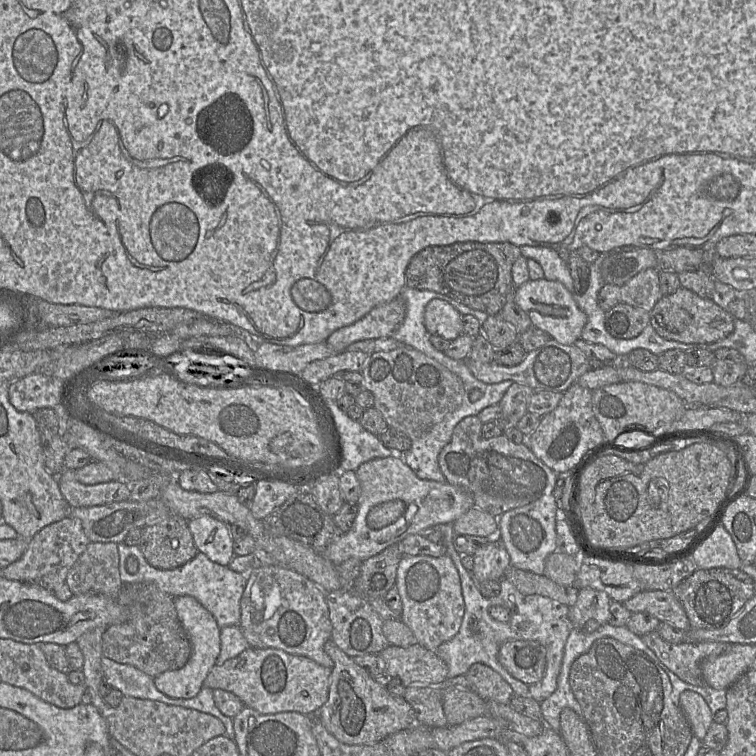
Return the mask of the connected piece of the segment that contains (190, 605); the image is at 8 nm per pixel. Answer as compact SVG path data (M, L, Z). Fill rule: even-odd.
M192 596L174 597L174 606L191 643L191 656L182 668L165 671L156 676L154 684L160 692L168 697L190 699L200 692L209 671L216 665L220 653L220 628L213 615Z

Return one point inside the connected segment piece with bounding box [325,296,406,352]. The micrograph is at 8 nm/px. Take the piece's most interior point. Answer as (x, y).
(383, 320)

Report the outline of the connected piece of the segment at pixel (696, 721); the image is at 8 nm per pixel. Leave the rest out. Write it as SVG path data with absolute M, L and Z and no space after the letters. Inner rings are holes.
M684 691L680 695L679 706L685 714L692 733L703 740L713 723L713 714L704 698L693 691Z

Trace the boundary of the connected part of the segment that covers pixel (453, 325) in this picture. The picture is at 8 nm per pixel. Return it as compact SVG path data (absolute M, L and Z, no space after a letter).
M432 299L425 307L424 325L430 334L453 341L462 334L461 317L448 302Z

